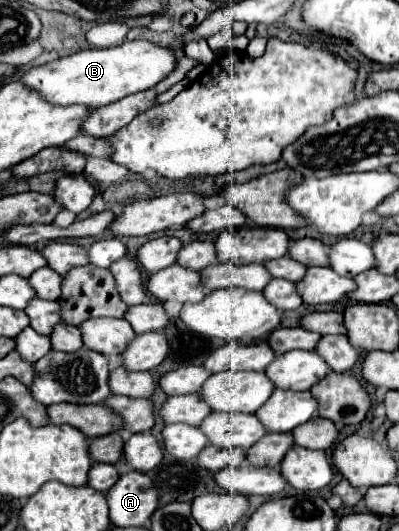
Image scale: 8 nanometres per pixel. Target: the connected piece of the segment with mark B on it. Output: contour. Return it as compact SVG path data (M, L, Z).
M126 41L108 49L84 49L74 55L28 69L20 83L34 89L44 101L52 105L84 105L98 109L110 105L126 95L152 89L176 67L176 57L170 47L160 47L148 41Z

